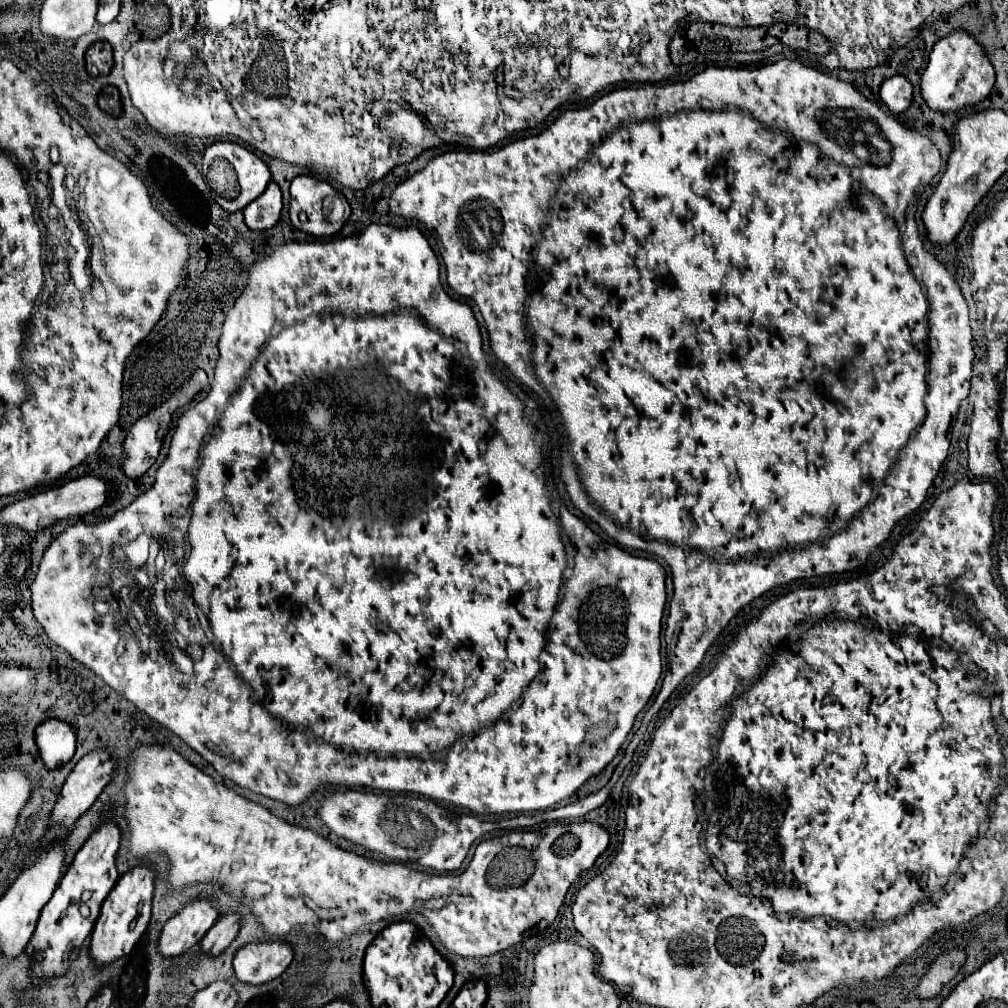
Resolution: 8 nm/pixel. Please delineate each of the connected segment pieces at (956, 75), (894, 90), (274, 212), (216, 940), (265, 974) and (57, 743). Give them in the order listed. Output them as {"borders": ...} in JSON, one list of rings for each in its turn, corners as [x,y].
{"borders":[[[[953,31],[939,39],[929,55],[929,65],[921,75],[921,97],[939,113],[957,113],[983,101],[995,83],[995,71],[985,57],[981,45],[967,31]]],[[[895,75],[895,77],[887,79],[887,81],[883,81],[879,97],[889,107],[891,113],[903,113],[911,105],[913,87],[905,77]]],[[[269,183],[265,193],[261,197],[257,197],[255,201],[251,201],[245,209],[245,221],[247,227],[253,231],[263,231],[263,229],[271,229],[281,215],[281,189],[277,187],[277,183]]],[[[225,915],[225,917],[219,917],[217,923],[209,929],[209,933],[201,939],[201,953],[207,953],[207,955],[221,955],[231,939],[235,939],[239,931],[239,917],[237,915]]],[[[285,941],[249,943],[235,953],[233,967],[241,983],[263,985],[277,979],[293,959],[293,949]]],[[[49,719],[35,729],[35,743],[47,769],[65,765],[75,753],[75,731],[59,719]]]]}

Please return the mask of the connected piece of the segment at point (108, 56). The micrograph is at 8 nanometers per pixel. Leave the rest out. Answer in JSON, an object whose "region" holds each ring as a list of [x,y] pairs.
{"region":[[[97,41],[93,43],[87,53],[85,53],[85,61],[87,61],[87,71],[97,77],[97,75],[107,75],[113,67],[113,51],[111,45],[107,41]]]}

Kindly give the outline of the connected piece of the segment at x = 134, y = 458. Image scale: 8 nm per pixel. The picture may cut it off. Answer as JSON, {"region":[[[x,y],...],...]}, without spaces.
{"region":[[[141,417],[123,441],[121,467],[123,473],[131,479],[137,479],[147,473],[147,469],[157,461],[161,439],[157,435],[159,425],[149,417]]]}

